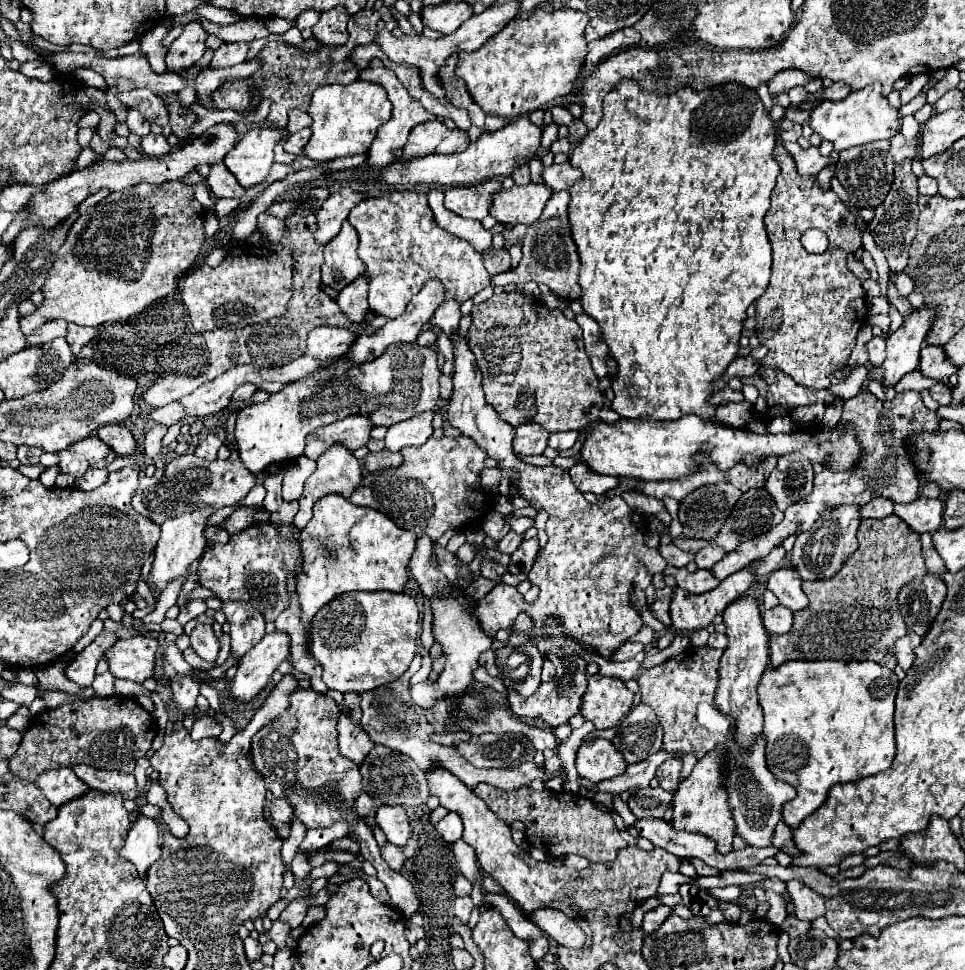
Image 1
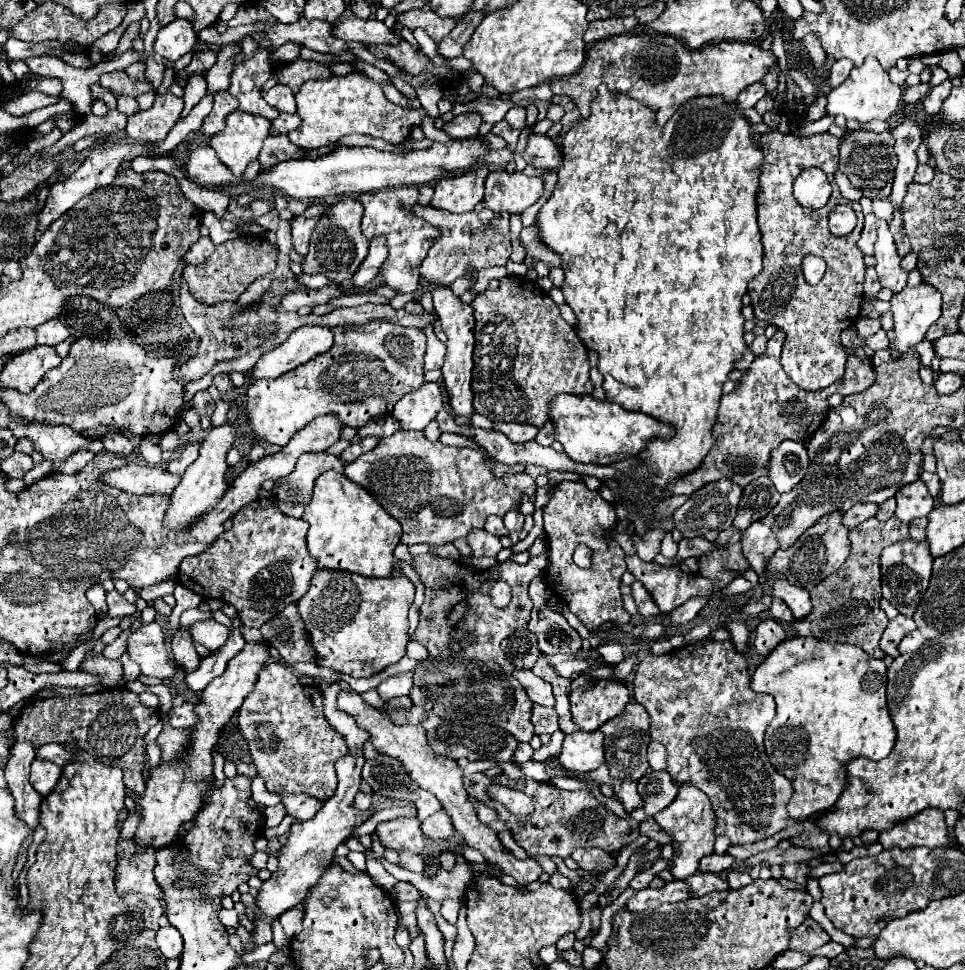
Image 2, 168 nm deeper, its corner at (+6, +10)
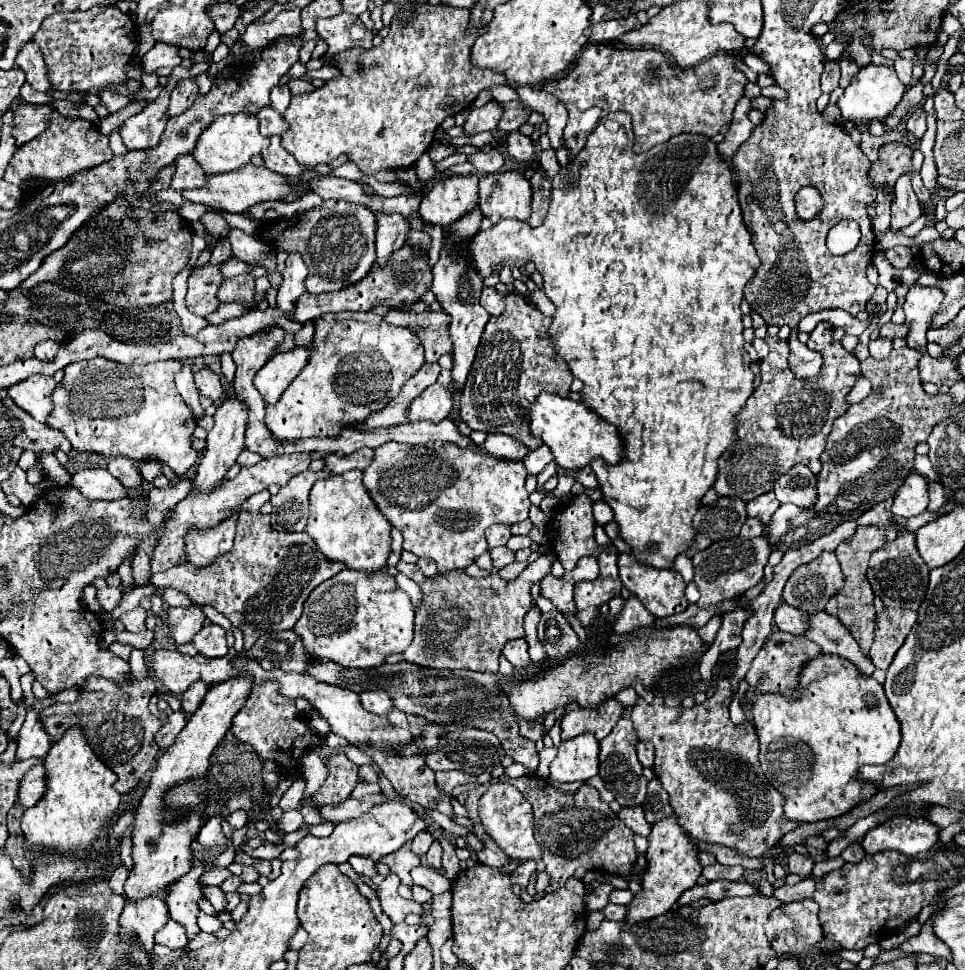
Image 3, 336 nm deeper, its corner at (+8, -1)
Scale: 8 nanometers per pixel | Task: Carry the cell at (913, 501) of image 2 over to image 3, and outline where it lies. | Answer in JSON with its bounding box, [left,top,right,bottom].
[893,473,927,517]

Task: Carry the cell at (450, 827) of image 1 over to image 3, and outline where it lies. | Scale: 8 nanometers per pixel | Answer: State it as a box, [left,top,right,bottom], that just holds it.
[413,831,435,855]

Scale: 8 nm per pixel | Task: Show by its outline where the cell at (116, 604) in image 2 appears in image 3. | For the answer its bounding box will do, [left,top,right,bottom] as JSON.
[97,587,121,613]

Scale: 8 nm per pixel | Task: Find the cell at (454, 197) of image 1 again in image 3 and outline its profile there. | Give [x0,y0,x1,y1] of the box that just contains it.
[421,175,477,225]

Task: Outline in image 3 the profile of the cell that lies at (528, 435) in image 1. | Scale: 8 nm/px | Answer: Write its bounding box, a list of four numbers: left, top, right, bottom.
[483,433,529,461]

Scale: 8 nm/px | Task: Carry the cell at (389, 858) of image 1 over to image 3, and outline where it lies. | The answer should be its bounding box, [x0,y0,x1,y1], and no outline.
[411,865,451,895]

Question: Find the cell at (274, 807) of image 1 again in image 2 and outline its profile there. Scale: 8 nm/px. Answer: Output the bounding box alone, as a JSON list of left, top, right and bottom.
[283,794,323,822]

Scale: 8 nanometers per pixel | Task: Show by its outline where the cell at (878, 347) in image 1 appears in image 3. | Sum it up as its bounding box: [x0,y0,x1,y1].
[869,339,891,359]

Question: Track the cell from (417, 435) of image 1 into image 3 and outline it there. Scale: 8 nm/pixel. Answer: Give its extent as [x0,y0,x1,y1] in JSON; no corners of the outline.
[405,383,453,423]

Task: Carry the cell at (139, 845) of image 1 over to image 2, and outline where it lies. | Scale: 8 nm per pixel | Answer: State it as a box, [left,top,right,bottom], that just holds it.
[115,840,167,910]

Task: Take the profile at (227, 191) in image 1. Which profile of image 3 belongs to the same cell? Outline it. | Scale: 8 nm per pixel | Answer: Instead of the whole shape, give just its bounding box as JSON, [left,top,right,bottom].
[171,155,205,191]

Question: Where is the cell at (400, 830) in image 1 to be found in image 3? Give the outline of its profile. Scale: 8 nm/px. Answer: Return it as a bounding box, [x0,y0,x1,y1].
[381,843,421,887]

